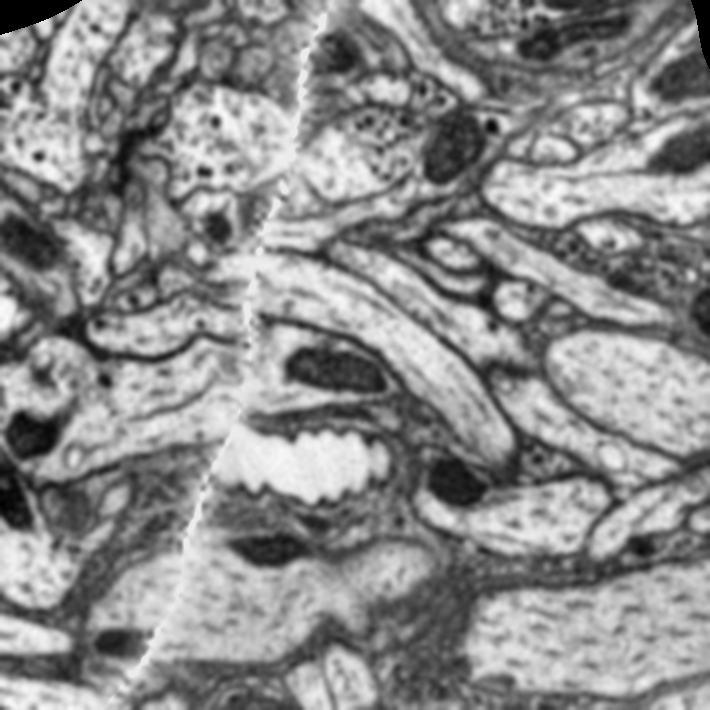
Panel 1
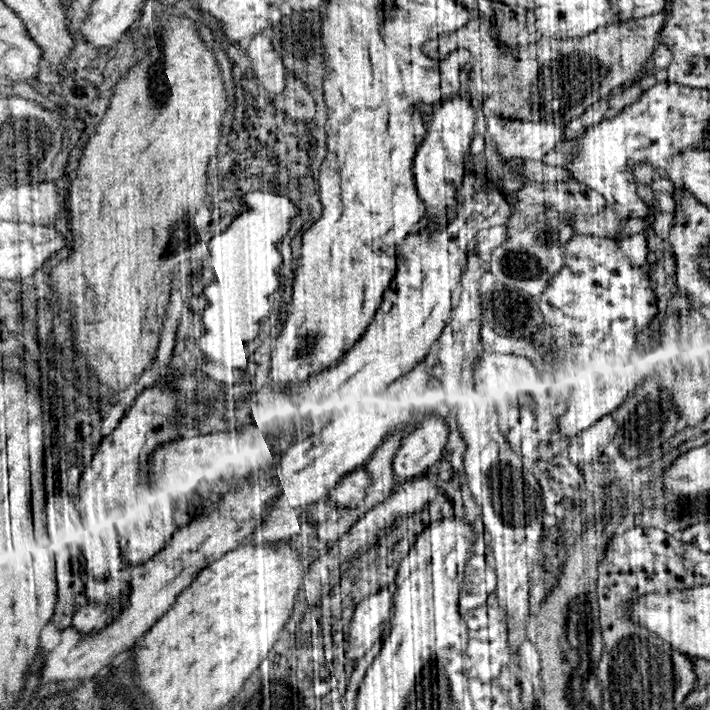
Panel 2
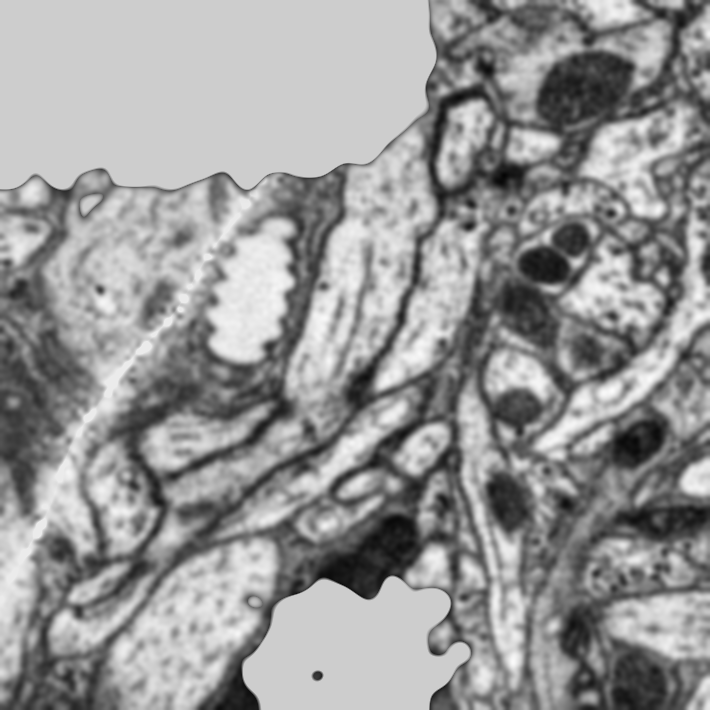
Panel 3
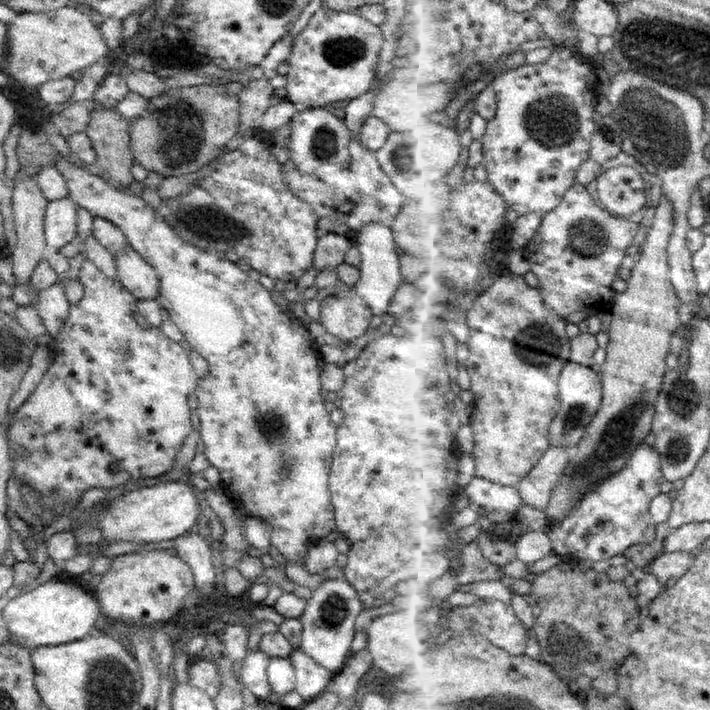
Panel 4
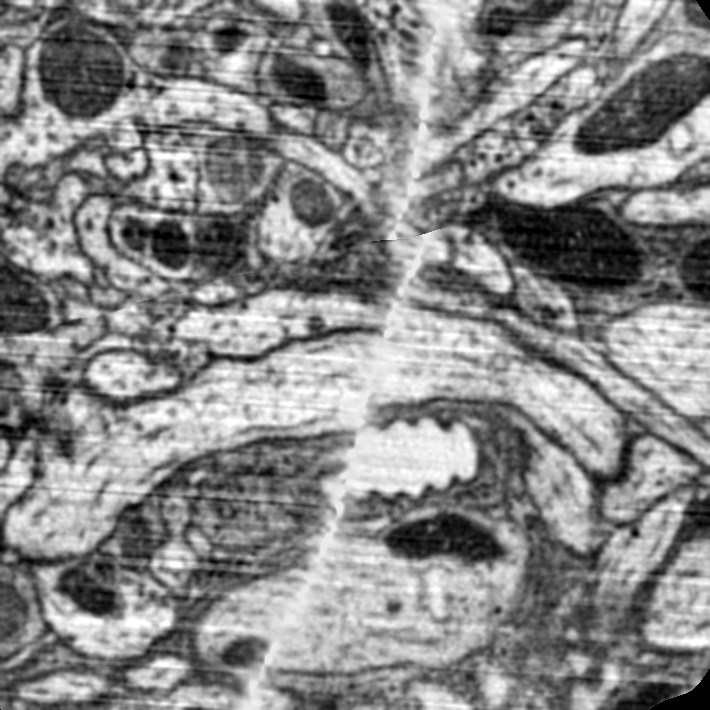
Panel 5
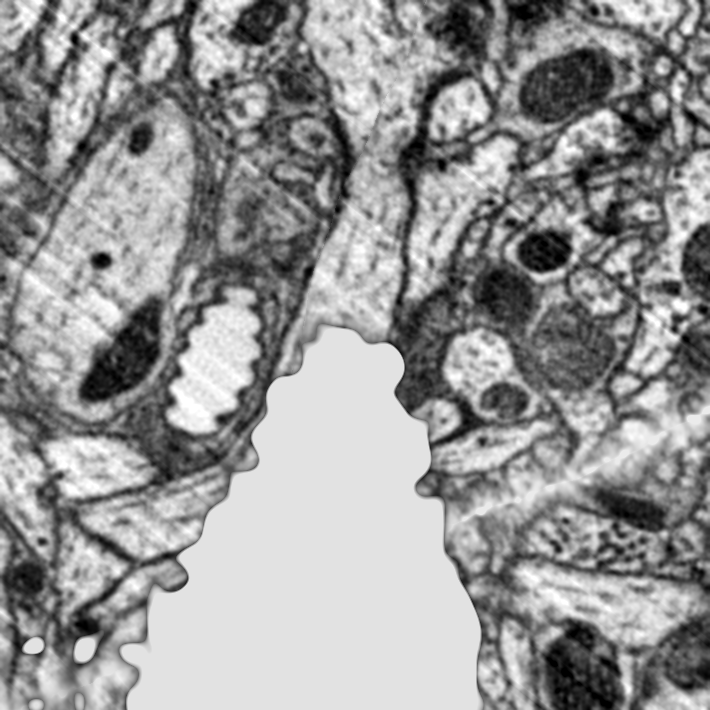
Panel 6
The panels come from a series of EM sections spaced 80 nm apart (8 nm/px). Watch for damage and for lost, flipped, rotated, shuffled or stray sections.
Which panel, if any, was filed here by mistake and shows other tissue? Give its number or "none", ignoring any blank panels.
4

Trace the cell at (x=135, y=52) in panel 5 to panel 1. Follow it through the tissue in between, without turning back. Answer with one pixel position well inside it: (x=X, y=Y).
(x=215, y=56)

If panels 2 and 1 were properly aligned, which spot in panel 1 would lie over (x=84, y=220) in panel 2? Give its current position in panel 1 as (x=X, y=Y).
(x=306, y=645)

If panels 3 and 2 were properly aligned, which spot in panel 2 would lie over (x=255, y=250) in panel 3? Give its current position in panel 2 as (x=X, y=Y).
(x=237, y=249)

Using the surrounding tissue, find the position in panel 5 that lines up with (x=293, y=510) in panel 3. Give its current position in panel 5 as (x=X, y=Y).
(x=551, y=324)

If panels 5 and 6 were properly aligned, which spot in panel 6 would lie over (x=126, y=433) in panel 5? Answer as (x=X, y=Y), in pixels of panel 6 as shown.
(x=402, y=93)

